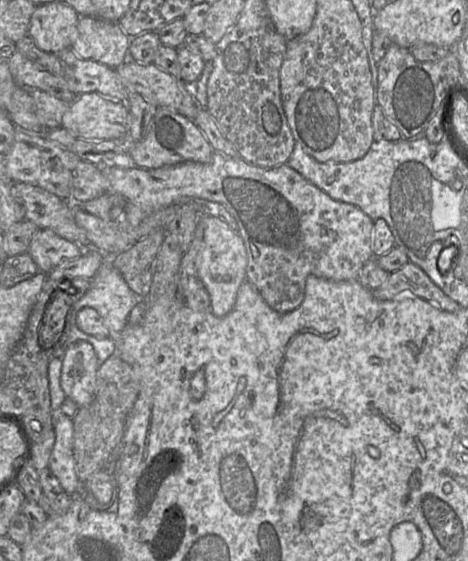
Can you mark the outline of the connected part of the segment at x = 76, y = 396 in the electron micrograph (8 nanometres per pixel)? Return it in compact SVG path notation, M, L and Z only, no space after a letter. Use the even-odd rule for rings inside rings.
M86 341L72 344L62 357L60 384L66 397L79 408L88 407L94 399L98 367L94 348Z

